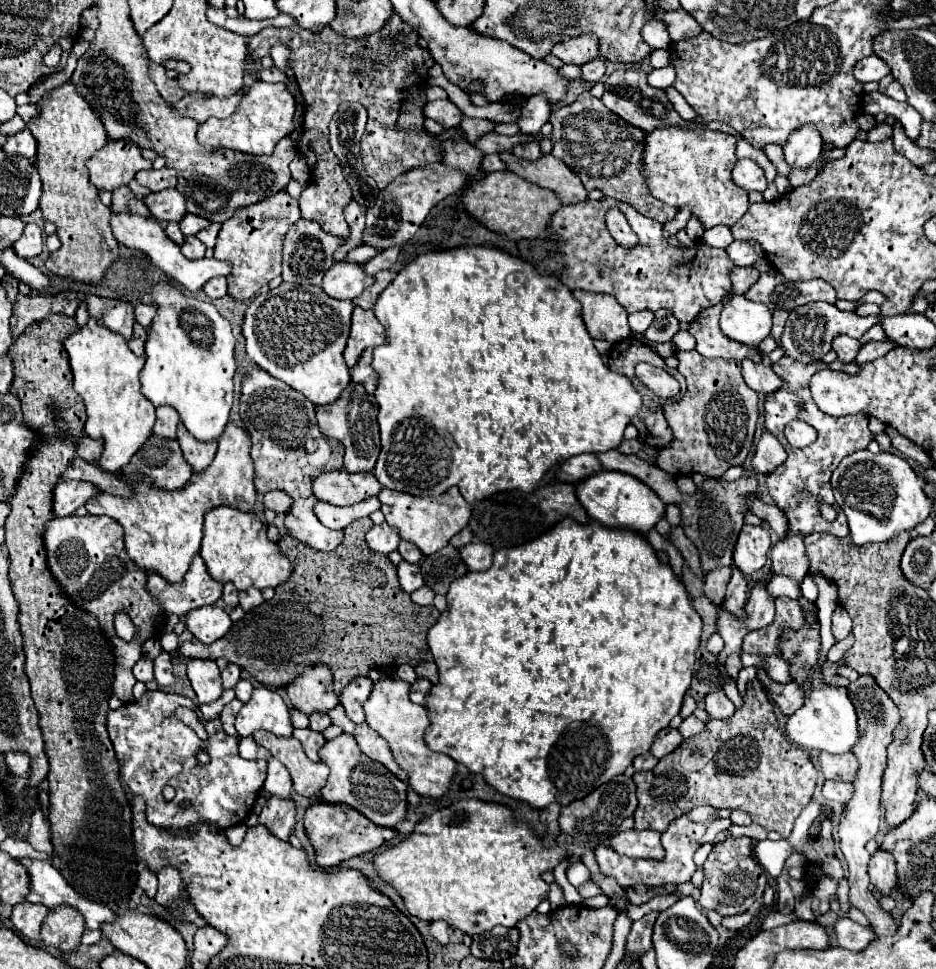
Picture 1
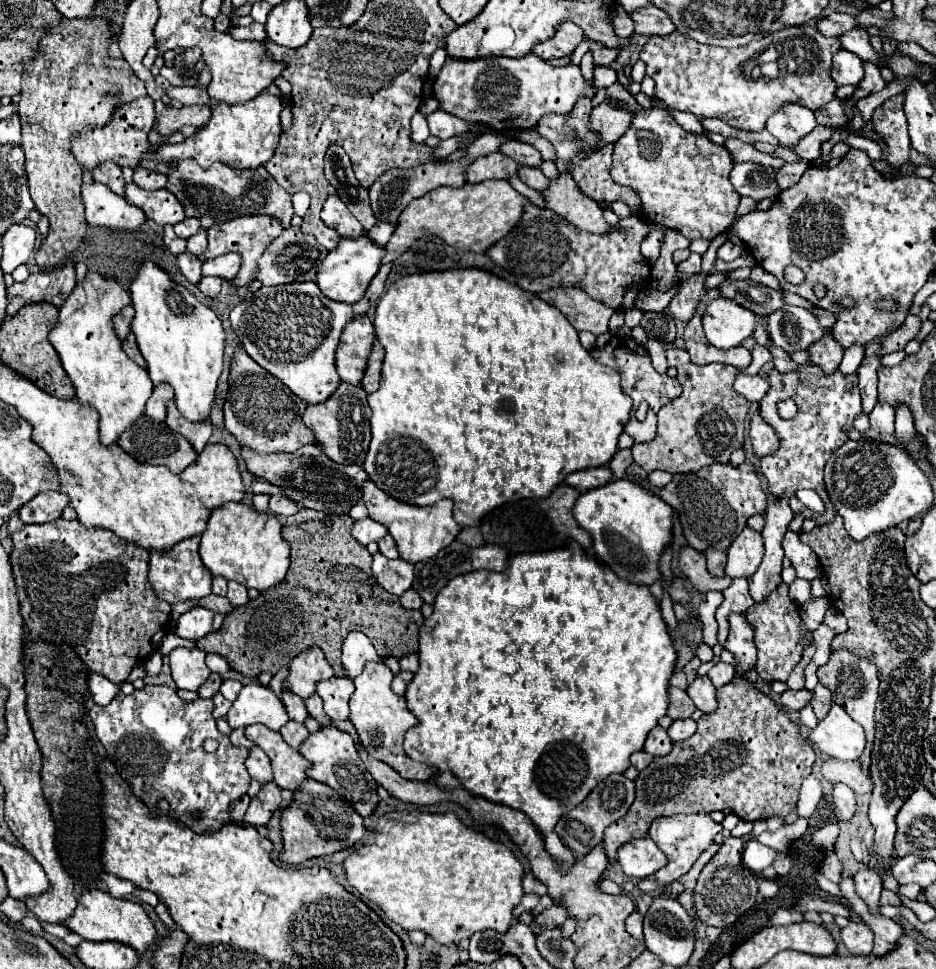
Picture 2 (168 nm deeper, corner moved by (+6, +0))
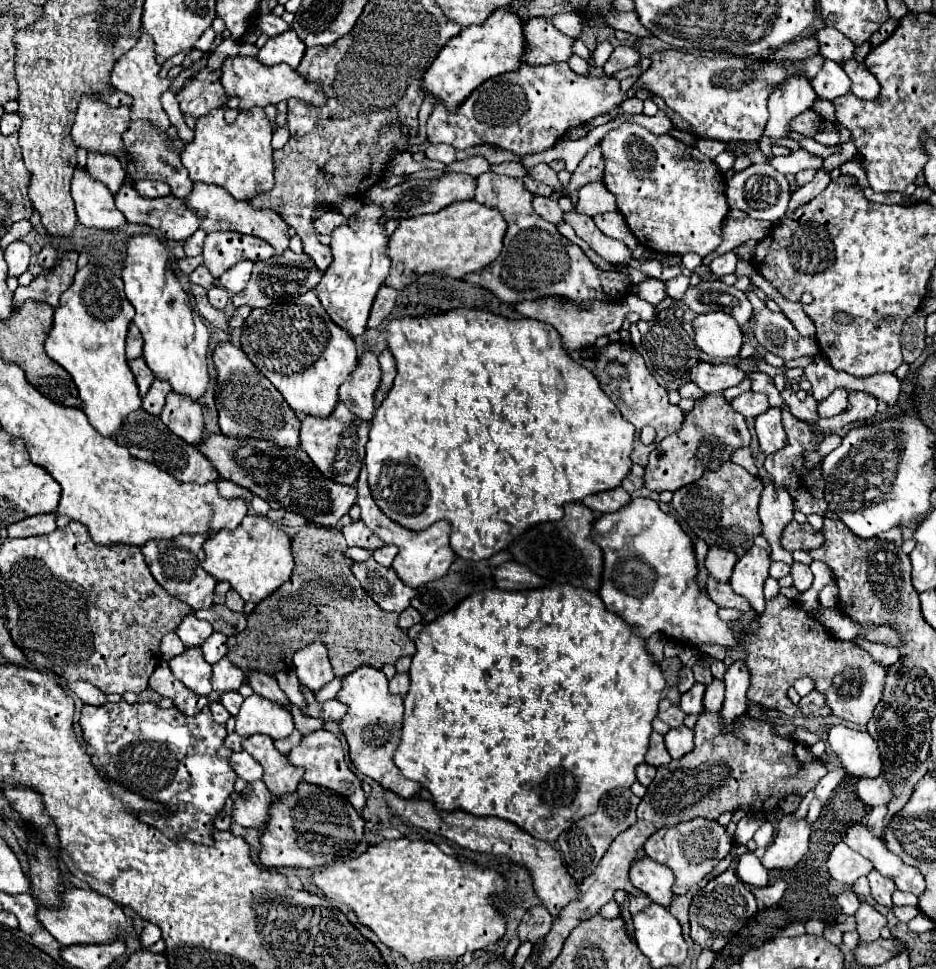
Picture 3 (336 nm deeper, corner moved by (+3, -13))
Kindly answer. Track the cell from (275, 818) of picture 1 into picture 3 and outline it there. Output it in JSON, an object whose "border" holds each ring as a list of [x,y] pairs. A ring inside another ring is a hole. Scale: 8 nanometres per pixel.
{"border":[[[261,780],[251,782],[247,790],[241,792],[241,796],[233,802],[231,818],[245,828],[261,828],[265,824],[271,802],[273,796],[267,786]]]}

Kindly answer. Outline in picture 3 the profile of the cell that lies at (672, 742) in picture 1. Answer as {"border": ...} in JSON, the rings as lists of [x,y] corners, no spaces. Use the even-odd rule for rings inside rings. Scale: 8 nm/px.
{"border":[[[657,732],[651,734],[651,742],[649,742],[649,750],[645,754],[645,762],[653,764],[653,766],[663,766],[663,764],[671,762],[671,756],[669,756],[669,752],[665,748],[663,736],[657,734]]]}

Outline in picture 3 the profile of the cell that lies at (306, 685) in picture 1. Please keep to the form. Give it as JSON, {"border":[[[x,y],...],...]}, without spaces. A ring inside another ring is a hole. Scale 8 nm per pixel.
{"border":[[[313,642],[297,650],[297,654],[293,656],[293,664],[299,682],[305,684],[311,692],[317,692],[319,688],[323,688],[327,682],[335,678],[323,642]]]}

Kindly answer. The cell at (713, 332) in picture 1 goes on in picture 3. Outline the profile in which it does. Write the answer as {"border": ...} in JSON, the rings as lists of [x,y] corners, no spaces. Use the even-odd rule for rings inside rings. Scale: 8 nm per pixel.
{"border":[[[699,362],[691,374],[691,382],[697,384],[705,394],[713,392],[723,392],[731,386],[737,386],[743,382],[745,374],[737,366],[731,364],[709,364],[709,362]]]}

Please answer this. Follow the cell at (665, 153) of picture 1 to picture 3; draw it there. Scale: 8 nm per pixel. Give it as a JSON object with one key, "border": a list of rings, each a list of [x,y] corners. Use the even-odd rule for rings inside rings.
{"border":[[[623,122],[619,128],[609,130],[601,138],[599,146],[605,162],[603,184],[615,196],[617,210],[641,246],[659,254],[683,256],[695,252],[701,258],[719,246],[721,226],[729,214],[729,204],[725,198],[725,180],[713,160],[703,158],[695,146],[687,146],[671,134],[657,136],[633,122]]]}

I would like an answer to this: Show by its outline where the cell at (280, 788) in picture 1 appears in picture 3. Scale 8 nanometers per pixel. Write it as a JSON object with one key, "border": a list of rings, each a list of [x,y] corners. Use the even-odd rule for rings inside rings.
{"border":[[[245,750],[241,752],[231,752],[229,756],[229,766],[233,766],[233,772],[243,778],[245,782],[253,782],[253,780],[261,780],[263,778],[263,768],[257,764],[255,758],[251,758],[251,754],[247,754]]]}

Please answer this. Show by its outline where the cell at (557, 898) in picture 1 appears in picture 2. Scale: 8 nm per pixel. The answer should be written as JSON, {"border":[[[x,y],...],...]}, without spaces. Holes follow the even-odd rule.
{"border":[[[552,905],[552,907],[544,909],[544,911],[536,917],[536,921],[530,925],[530,929],[532,929],[534,933],[540,933],[542,929],[560,927],[566,919],[568,919],[566,909],[562,909],[562,905]]]}

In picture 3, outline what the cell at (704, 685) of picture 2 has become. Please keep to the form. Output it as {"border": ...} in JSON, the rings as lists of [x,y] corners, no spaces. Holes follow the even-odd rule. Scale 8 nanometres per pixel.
{"border":[[[693,684],[693,686],[681,696],[679,708],[681,708],[685,714],[701,714],[701,712],[703,712],[703,692],[705,692],[705,686],[703,686],[703,684]]]}

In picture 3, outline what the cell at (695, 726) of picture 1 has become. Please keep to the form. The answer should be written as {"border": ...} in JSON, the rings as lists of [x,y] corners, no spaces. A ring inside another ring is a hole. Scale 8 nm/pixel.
{"border":[[[687,726],[671,728],[665,734],[665,744],[667,744],[671,758],[681,758],[693,750],[693,730]]]}

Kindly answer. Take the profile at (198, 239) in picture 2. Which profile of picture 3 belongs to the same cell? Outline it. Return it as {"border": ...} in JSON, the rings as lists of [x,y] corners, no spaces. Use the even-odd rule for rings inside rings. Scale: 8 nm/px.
{"border":[[[199,266],[195,272],[189,274],[189,280],[191,284],[199,284],[199,286],[205,286],[205,290],[209,290],[215,282],[215,278],[211,276],[211,272],[205,268],[205,266]]]}

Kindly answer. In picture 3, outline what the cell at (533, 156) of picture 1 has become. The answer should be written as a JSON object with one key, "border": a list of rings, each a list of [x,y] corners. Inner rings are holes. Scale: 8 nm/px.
{"border":[[[535,196],[533,198],[533,208],[535,208],[535,212],[539,214],[539,216],[543,216],[547,222],[551,222],[551,224],[563,224],[565,220],[563,220],[563,210],[559,208],[559,204],[555,202],[555,200],[551,200],[551,198],[543,198],[543,196]]]}

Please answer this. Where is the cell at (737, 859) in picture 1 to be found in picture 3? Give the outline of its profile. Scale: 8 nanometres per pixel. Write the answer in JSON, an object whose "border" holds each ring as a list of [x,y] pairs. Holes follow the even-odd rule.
{"border":[[[725,870],[723,874],[709,880],[707,886],[699,892],[699,896],[693,896],[693,902],[689,908],[691,938],[703,950],[707,948],[717,952],[745,926],[745,922],[755,912],[757,912],[757,902],[751,888],[745,882],[741,882],[733,870]]]}

